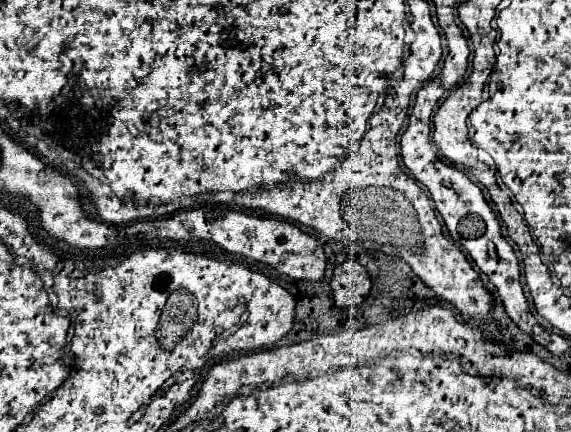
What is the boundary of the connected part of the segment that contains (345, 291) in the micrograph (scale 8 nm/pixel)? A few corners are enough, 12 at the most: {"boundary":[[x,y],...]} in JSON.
{"boundary":[[357,260],[333,270],[334,304],[357,307],[371,278]]}

